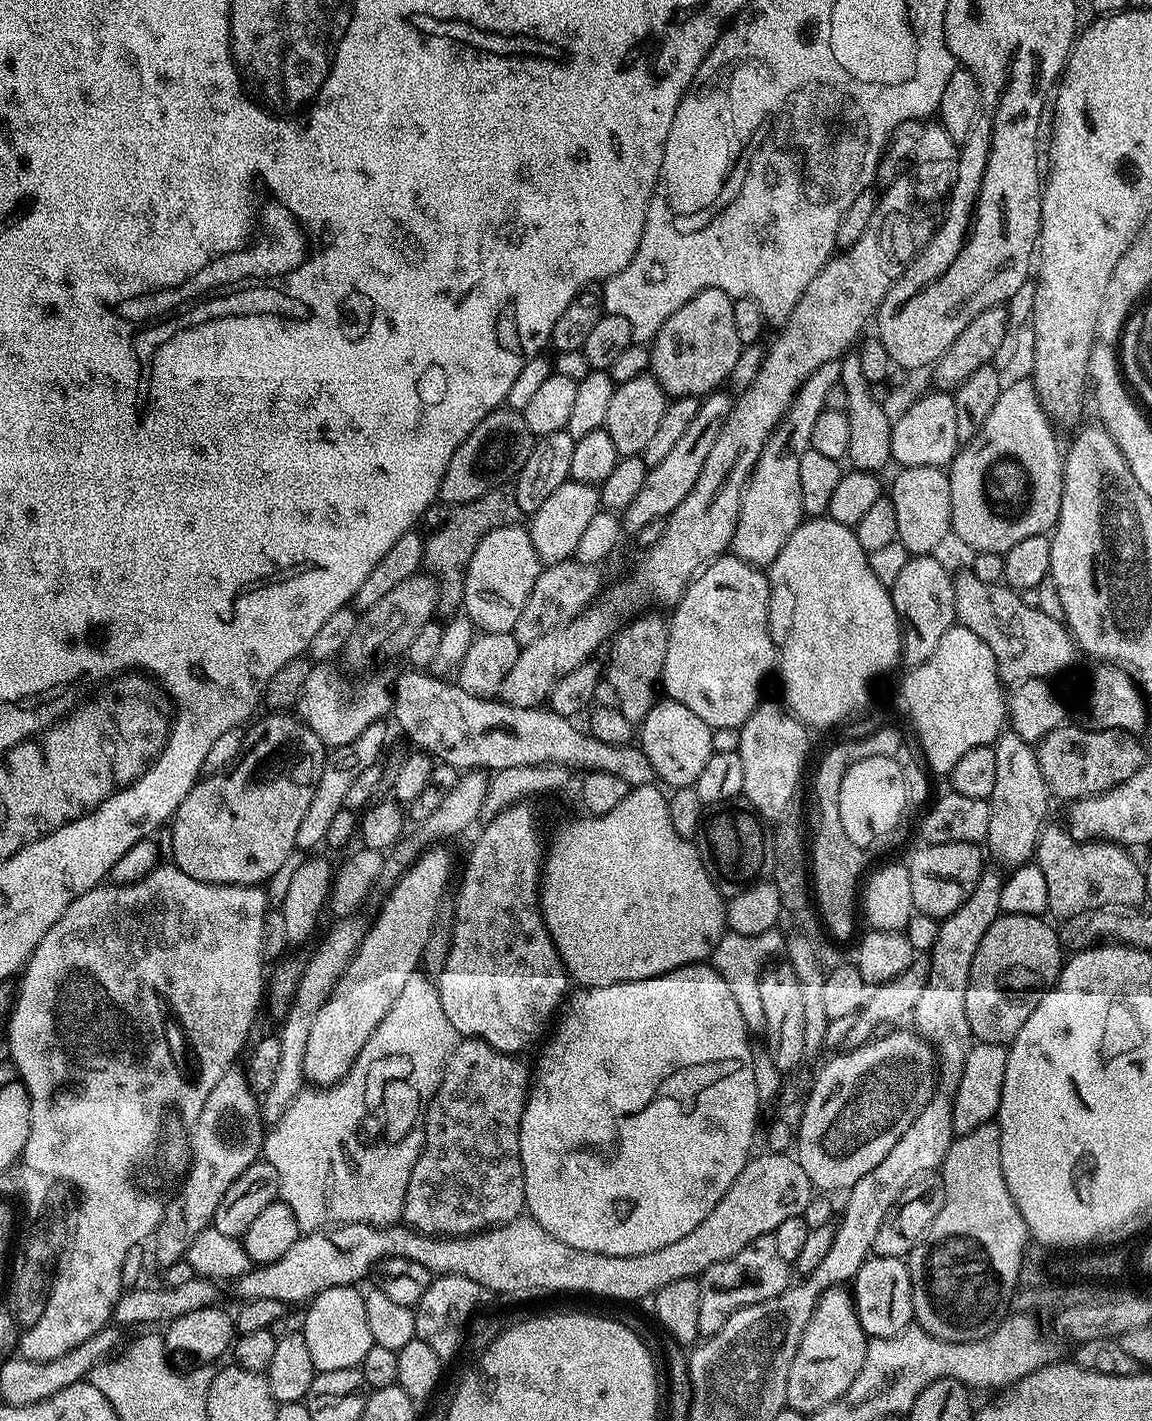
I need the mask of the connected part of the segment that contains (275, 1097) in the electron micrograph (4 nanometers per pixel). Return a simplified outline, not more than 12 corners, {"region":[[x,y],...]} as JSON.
{"region":[[366,920],[335,921],[303,965],[279,1025],[282,1055],[262,1116],[305,1087],[310,1030],[364,941]]}

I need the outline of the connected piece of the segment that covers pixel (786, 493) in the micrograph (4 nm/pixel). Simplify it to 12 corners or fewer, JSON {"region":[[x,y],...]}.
{"region":[[811,427],[774,429],[744,487],[731,555],[770,566],[805,519]]}

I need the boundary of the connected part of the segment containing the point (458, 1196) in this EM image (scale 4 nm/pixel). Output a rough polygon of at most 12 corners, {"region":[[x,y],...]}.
{"region":[[457,1043],[403,1223],[463,1238],[525,1215],[530,1068]]}

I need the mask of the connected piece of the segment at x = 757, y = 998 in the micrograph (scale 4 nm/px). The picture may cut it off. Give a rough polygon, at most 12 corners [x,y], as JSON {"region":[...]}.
{"region":[[779,927],[725,931],[710,966],[749,1033],[764,1034],[760,978],[786,948]]}

